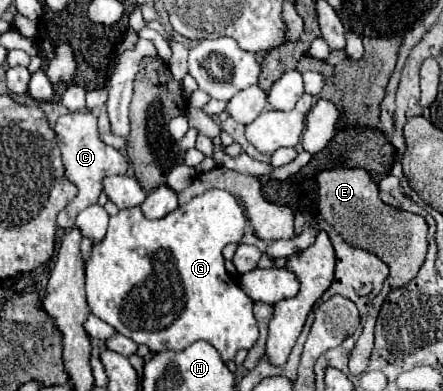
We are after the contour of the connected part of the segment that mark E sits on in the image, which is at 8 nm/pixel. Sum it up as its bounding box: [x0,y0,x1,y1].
[317,167,427,375]

